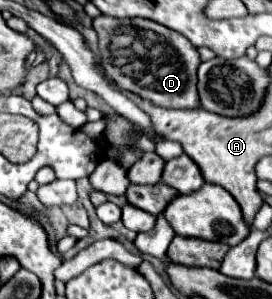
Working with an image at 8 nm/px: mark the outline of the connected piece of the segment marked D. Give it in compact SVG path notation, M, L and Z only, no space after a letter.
M98 16L92 26L100 36L100 66L120 90L132 92L164 108L200 108L200 98L196 92L196 70L200 66L200 56L188 38L144 18L118 20Z

